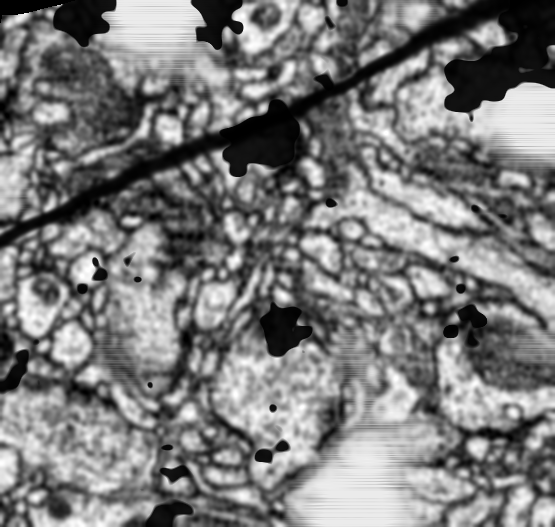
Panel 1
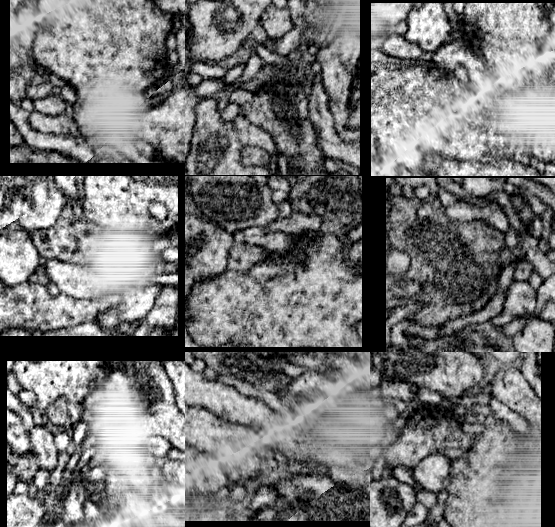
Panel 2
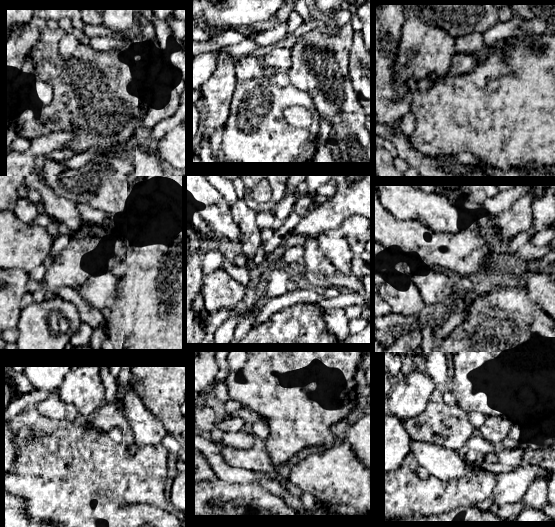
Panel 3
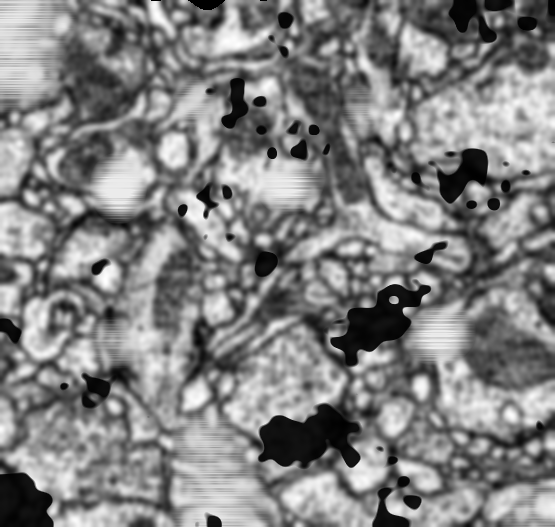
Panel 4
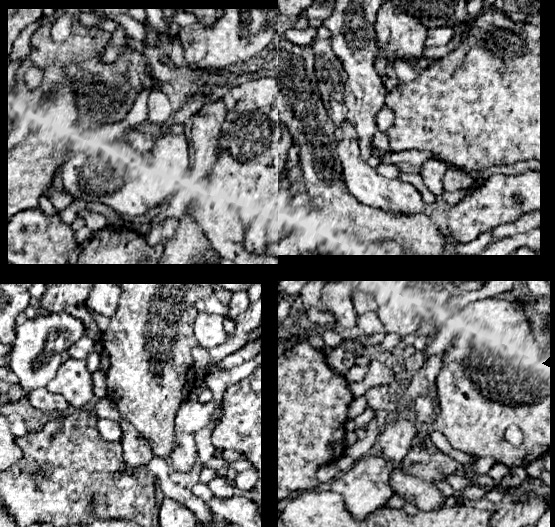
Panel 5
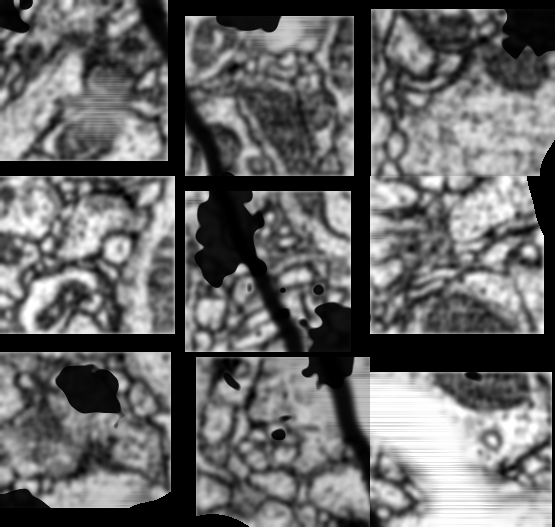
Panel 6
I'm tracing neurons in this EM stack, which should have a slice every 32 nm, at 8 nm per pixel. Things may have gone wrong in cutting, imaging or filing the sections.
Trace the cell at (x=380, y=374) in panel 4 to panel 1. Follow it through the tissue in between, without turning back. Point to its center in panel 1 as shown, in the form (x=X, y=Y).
(x=372, y=375)

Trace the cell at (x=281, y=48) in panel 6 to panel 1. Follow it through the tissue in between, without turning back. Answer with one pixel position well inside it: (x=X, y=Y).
(x=311, y=18)

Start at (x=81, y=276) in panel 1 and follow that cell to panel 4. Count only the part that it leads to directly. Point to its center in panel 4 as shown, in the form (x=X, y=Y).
(x=107, y=279)

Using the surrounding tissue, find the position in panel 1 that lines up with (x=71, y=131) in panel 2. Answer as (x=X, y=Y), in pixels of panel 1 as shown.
(x=247, y=483)

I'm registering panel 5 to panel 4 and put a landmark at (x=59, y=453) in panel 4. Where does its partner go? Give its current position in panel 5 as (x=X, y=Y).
(x=51, y=477)

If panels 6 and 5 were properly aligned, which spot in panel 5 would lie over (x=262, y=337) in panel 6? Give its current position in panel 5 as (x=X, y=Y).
(x=254, y=354)

